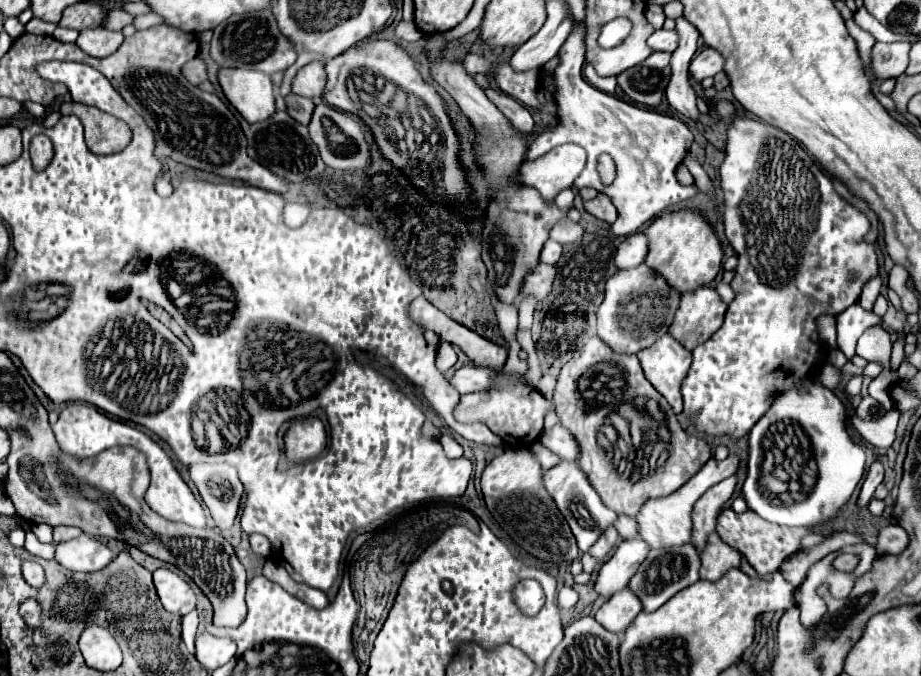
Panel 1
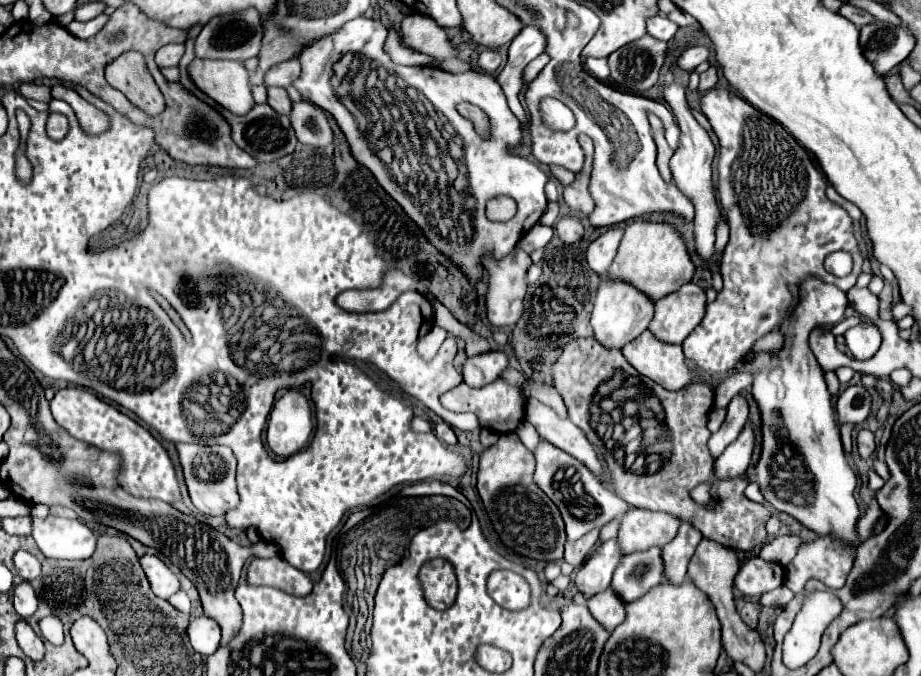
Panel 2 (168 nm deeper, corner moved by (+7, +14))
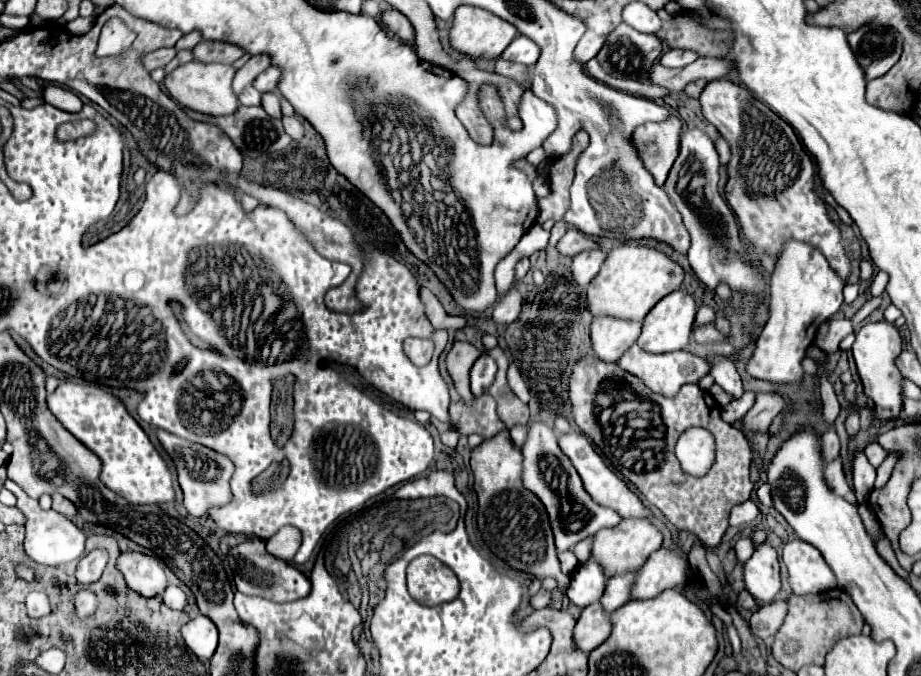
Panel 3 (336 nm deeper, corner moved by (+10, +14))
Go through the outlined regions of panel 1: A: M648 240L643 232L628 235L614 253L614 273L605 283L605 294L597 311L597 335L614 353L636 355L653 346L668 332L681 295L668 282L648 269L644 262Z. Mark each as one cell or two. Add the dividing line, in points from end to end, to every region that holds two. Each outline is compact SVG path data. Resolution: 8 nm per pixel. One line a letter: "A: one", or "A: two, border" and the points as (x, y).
A: two, border (642, 264), (640, 263), (634, 268), (614, 271)

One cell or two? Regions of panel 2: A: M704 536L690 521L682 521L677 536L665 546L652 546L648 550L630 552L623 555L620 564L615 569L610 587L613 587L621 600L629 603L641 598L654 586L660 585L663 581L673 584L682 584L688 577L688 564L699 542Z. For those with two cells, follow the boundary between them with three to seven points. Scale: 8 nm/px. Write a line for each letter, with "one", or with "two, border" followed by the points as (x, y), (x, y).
A: two, border (662, 547), (661, 558), (666, 580)

